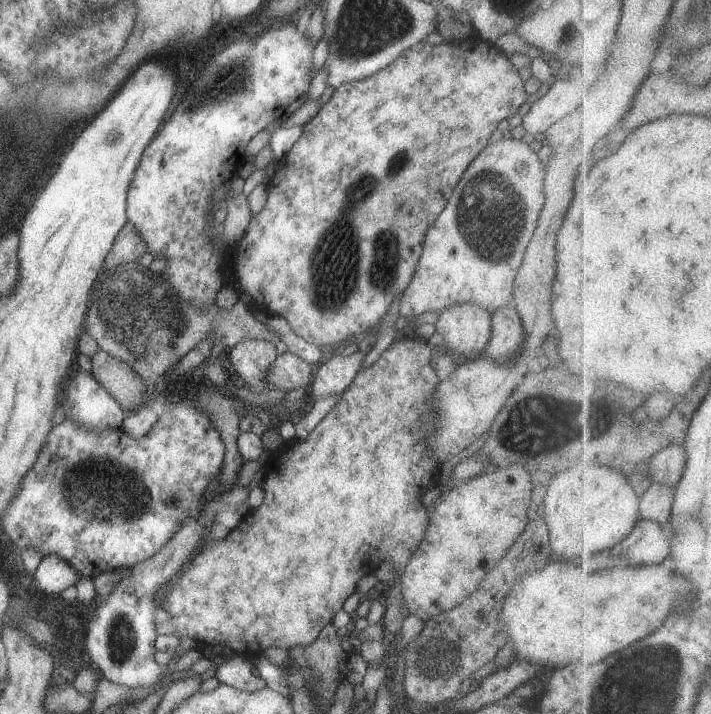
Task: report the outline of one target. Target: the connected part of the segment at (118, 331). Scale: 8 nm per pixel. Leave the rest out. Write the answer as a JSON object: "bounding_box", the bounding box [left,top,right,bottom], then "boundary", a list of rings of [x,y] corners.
{"bounding_box":[85,262,279,381],"boundary":[[[140,262],[102,270],[92,289],[92,301],[86,316],[85,332],[96,340],[99,350],[128,362],[144,381],[150,378],[159,381],[166,374],[166,370],[209,337],[214,340],[214,344],[220,343],[230,348],[253,339],[274,342],[279,340],[277,337],[274,338],[274,332],[255,318],[243,302],[235,303],[227,311],[218,307],[216,302],[198,306],[174,293],[164,274],[155,274],[148,267],[143,267]]]}

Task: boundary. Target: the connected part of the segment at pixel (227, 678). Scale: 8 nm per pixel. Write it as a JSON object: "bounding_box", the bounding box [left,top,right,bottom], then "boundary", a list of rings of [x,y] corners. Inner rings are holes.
{"bounding_box":[213,656,266,692],"boundary":[[[243,656],[226,659],[213,675],[220,683],[230,684],[242,692],[254,692],[266,687],[265,680],[254,674],[255,666]]]}

